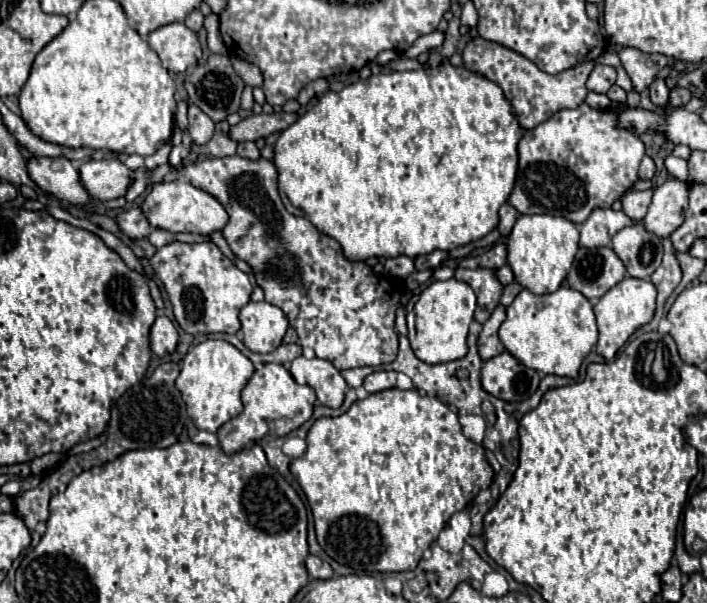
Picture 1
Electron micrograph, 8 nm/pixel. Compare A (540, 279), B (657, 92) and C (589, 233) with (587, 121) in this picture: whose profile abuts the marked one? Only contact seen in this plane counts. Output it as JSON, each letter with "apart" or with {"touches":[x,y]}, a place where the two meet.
{"A":{"touches":[551,215]},"B":"apart","C":{"touches":[591,212]}}

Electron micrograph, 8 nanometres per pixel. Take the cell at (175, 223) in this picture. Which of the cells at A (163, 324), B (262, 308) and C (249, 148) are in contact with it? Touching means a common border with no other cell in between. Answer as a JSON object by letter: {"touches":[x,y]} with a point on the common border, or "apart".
{"A":"apart","B":"apart","C":"apart"}

